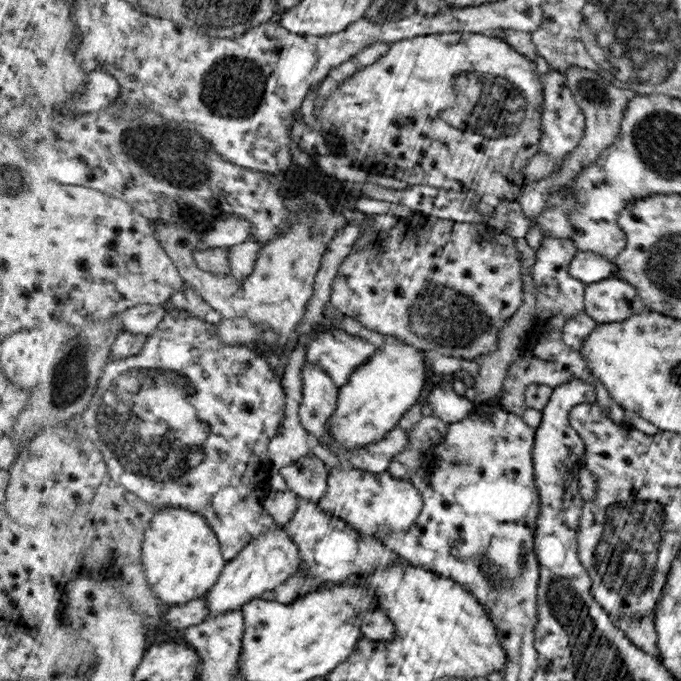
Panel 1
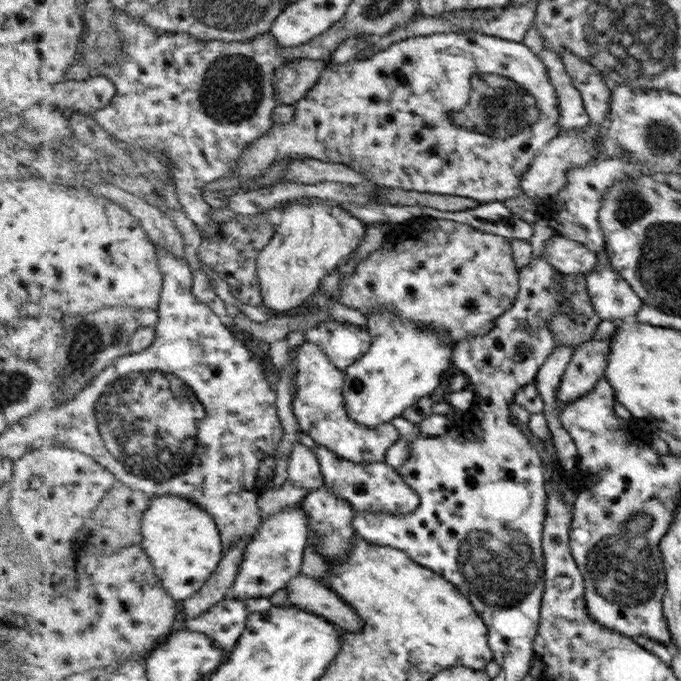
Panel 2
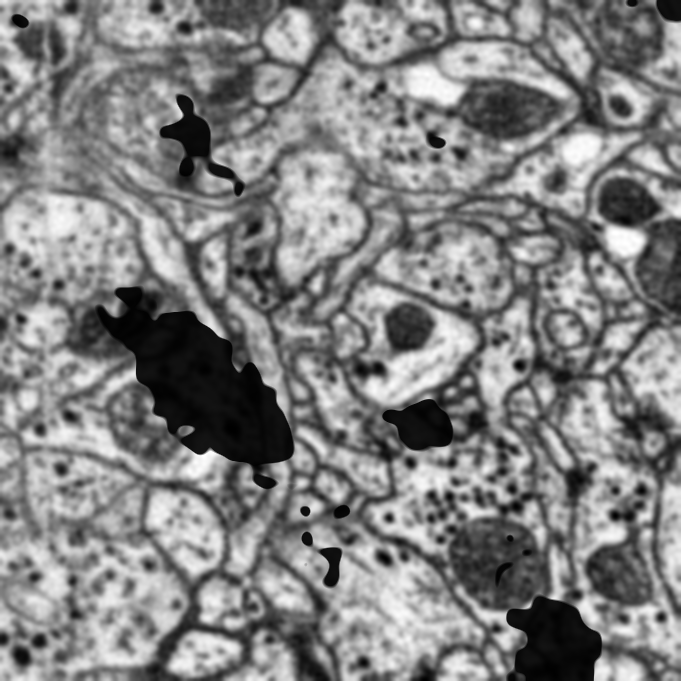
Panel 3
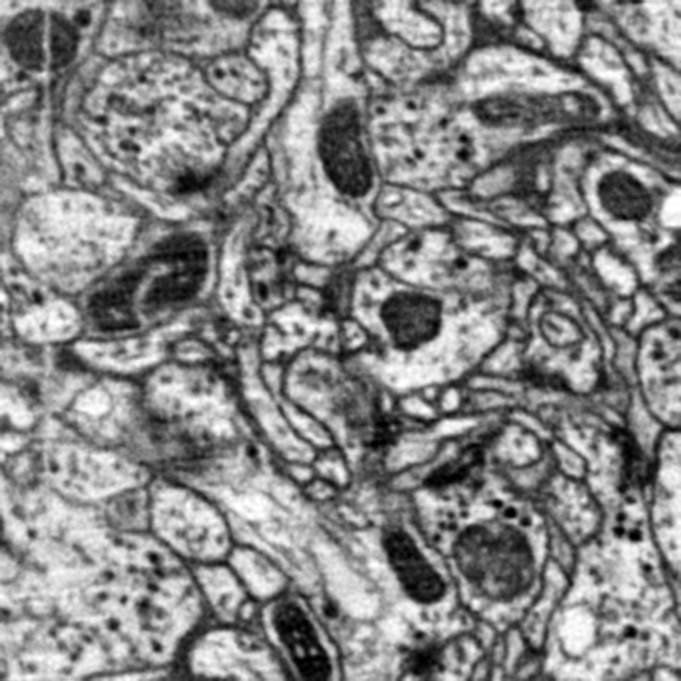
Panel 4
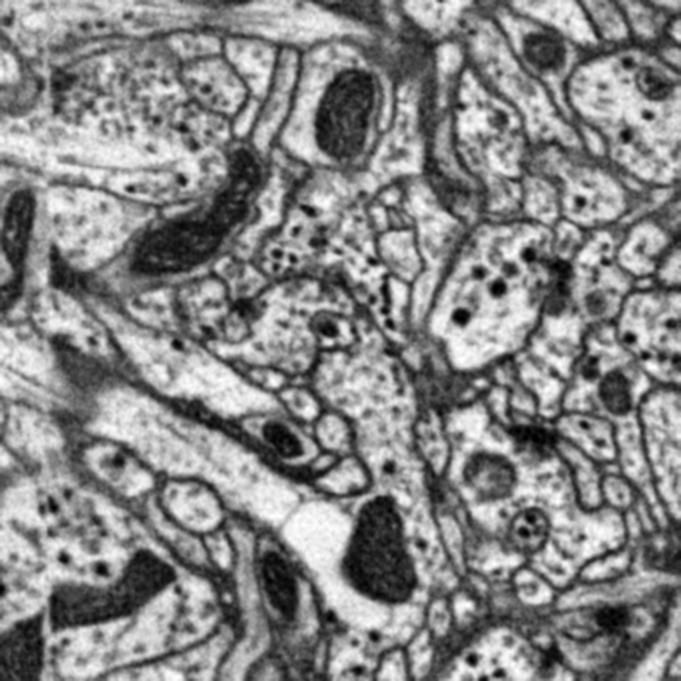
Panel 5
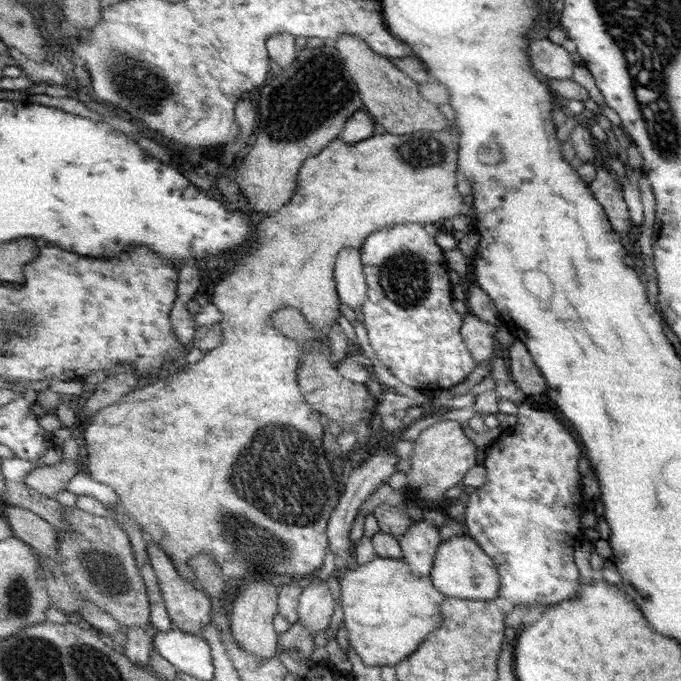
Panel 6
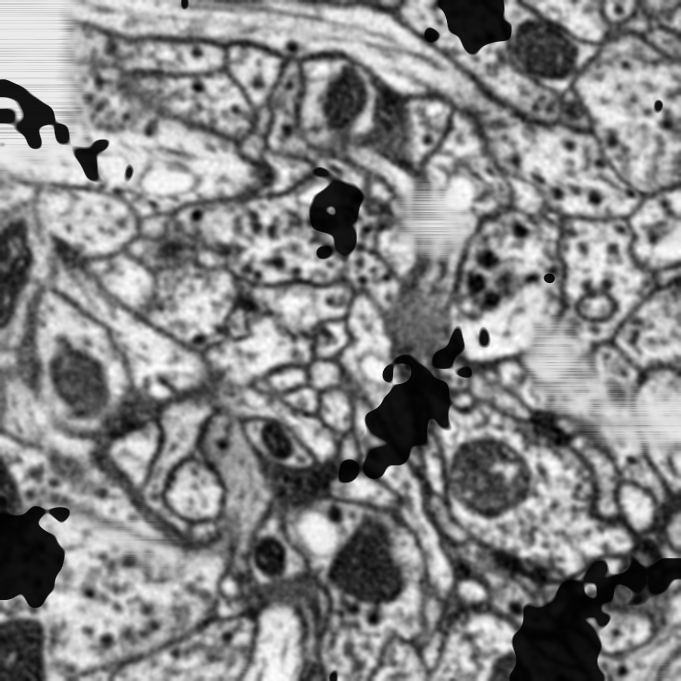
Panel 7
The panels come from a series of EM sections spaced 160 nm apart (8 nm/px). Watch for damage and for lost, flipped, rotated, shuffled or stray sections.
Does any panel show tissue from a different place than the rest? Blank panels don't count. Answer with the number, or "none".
6

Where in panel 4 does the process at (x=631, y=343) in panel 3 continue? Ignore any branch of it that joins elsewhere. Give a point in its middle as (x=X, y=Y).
(x=648, y=311)

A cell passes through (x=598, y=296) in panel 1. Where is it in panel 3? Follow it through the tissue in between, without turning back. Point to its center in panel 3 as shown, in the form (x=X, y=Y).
(x=610, y=282)

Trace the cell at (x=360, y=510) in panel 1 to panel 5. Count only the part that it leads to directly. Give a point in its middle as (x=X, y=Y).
(x=302, y=401)

